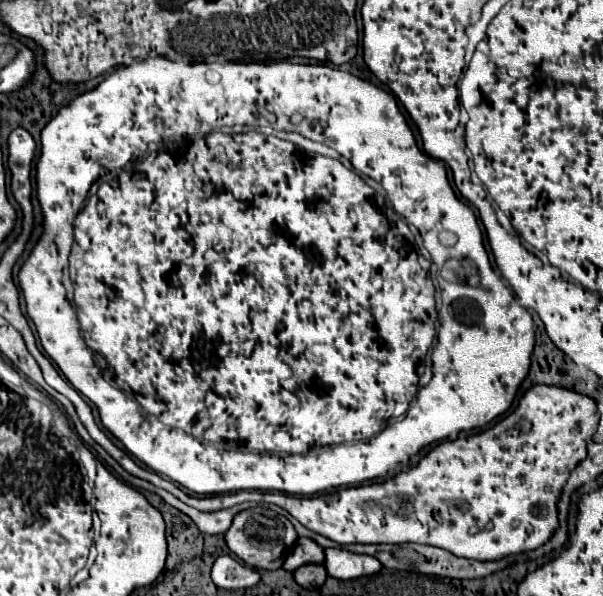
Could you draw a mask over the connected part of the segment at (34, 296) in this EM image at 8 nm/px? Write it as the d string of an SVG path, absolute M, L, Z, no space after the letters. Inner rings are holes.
M160 56L160 58L146 58L140 62L132 62L130 66L114 70L94 90L80 94L68 106L64 106L42 130L42 154L36 164L36 198L44 214L44 232L38 238L26 262L22 264L18 272L18 280L26 300L26 312L30 314L36 326L44 352L58 364L66 380L78 392L82 392L90 402L96 404L100 422L126 446L126 450L134 458L144 462L152 472L162 474L200 496L238 492L238 490L276 490L296 496L314 496L340 486L346 488L360 486L362 482L384 478L394 466L400 466L406 460L414 458L424 446L432 442L440 442L444 438L456 436L458 432L468 432L490 424L494 418L502 416L510 408L522 380L530 370L530 356L536 342L534 322L530 312L518 304L506 280L490 266L490 258L482 244L482 232L474 209L456 198L454 190L448 184L442 162L430 158L418 148L416 143L414 134L410 132L406 118L398 110L396 98L392 94L348 72L320 64L304 66L286 60L268 64L224 62L218 56L212 56L203 62L184 64ZM294 112L302 114L302 122L298 124L298 128L294 126L296 132L316 142L326 142L326 144L334 142L334 150L338 150L354 168L360 168L360 174L380 182L382 188L386 190L386 196L380 196L372 186L364 182L362 176L358 176L352 168L346 168L336 158L328 158L314 152L292 150L290 142L284 142L276 136L264 136L260 132L240 132L240 134L220 132L220 126L234 126L234 124L286 126L290 124L288 118ZM104 176L112 176L112 178L102 182L96 196L90 196L88 201L84 202L84 196L88 194L90 186ZM410 224L418 228L424 246L438 268L442 268L442 264L454 256L470 258L478 266L482 284L478 284L478 288L468 288L462 284L440 280L442 308L436 312L434 282L430 280L428 274L430 260L416 250ZM442 230L454 232L458 236L458 242L454 246L442 246L438 242L438 232ZM67 267L74 288L72 304L76 312L72 304L66 300L62 272ZM436 318L440 320L440 330L438 330L438 342L432 350L434 376L430 384L420 388L418 392L418 376L420 376L418 370L422 368L424 356L432 346L436 334L434 330ZM92 354L96 366L108 372L114 382L106 382L102 378L100 370L92 362ZM398 416L404 418L400 422L394 422L392 428L386 428L390 426L390 420Z

